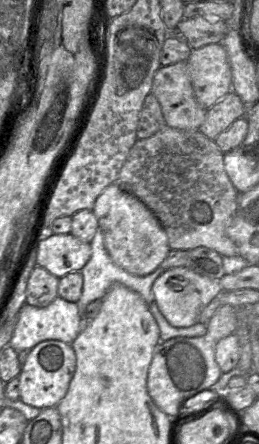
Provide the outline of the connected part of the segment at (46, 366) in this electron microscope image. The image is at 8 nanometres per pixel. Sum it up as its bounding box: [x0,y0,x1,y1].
[19,340,76,410]

